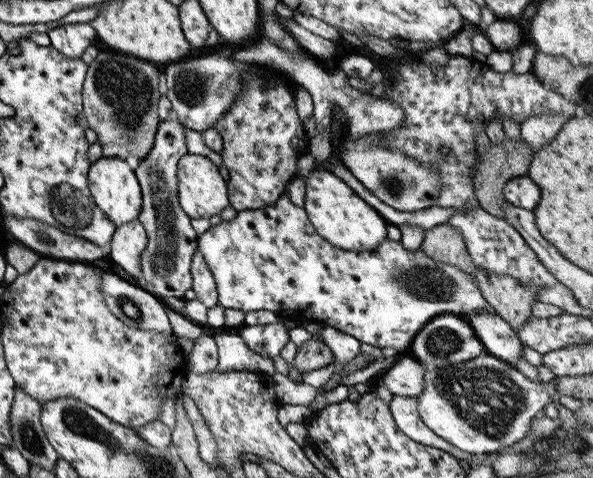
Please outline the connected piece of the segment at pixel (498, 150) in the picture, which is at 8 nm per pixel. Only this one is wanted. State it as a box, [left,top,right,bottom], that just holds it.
[473,136,532,220]

